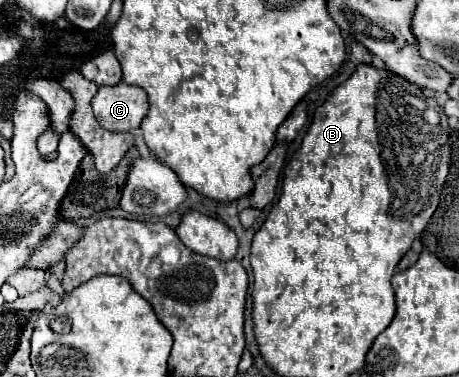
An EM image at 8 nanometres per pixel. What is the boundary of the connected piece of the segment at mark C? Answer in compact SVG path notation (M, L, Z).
M123 81L113 87L99 87L93 97L95 119L107 131L135 131L147 111L147 93L141 87L133 87Z

